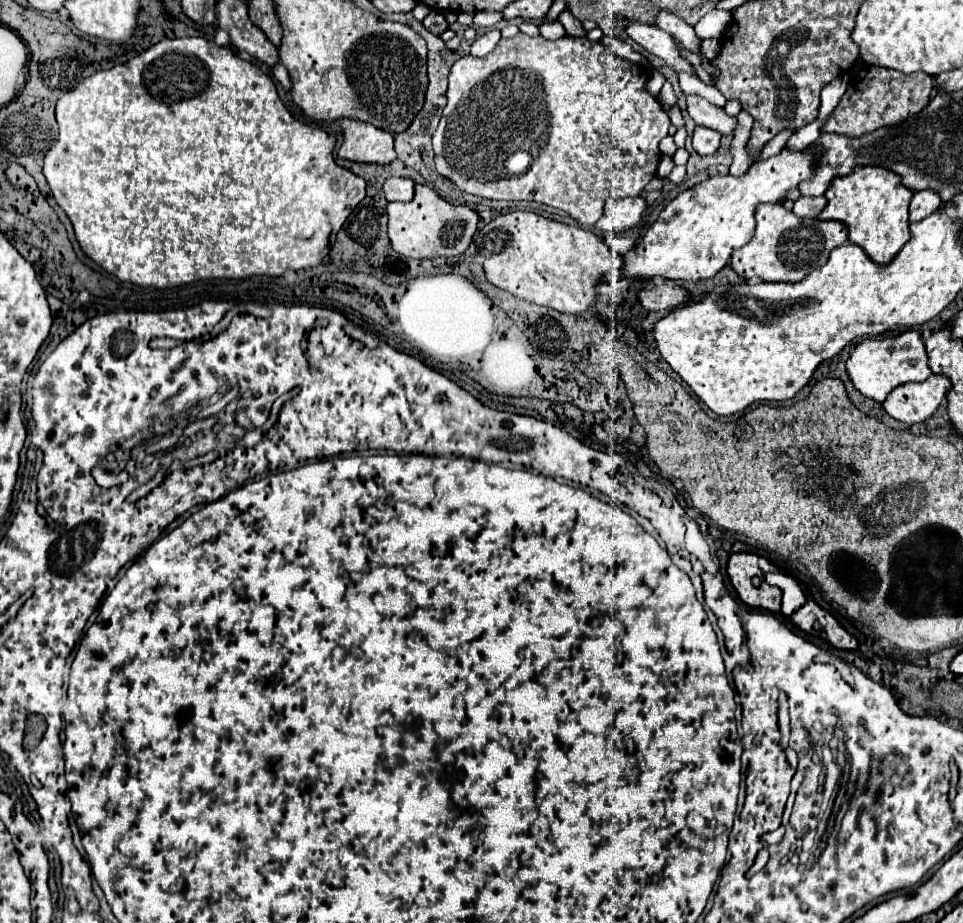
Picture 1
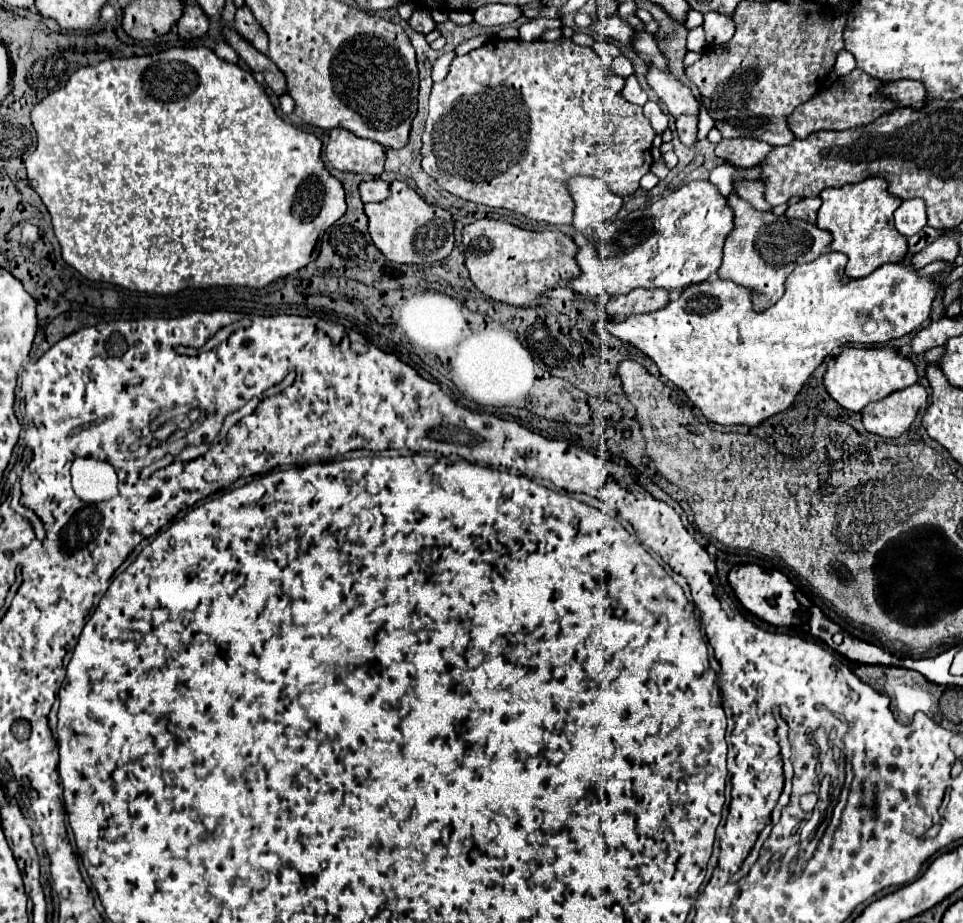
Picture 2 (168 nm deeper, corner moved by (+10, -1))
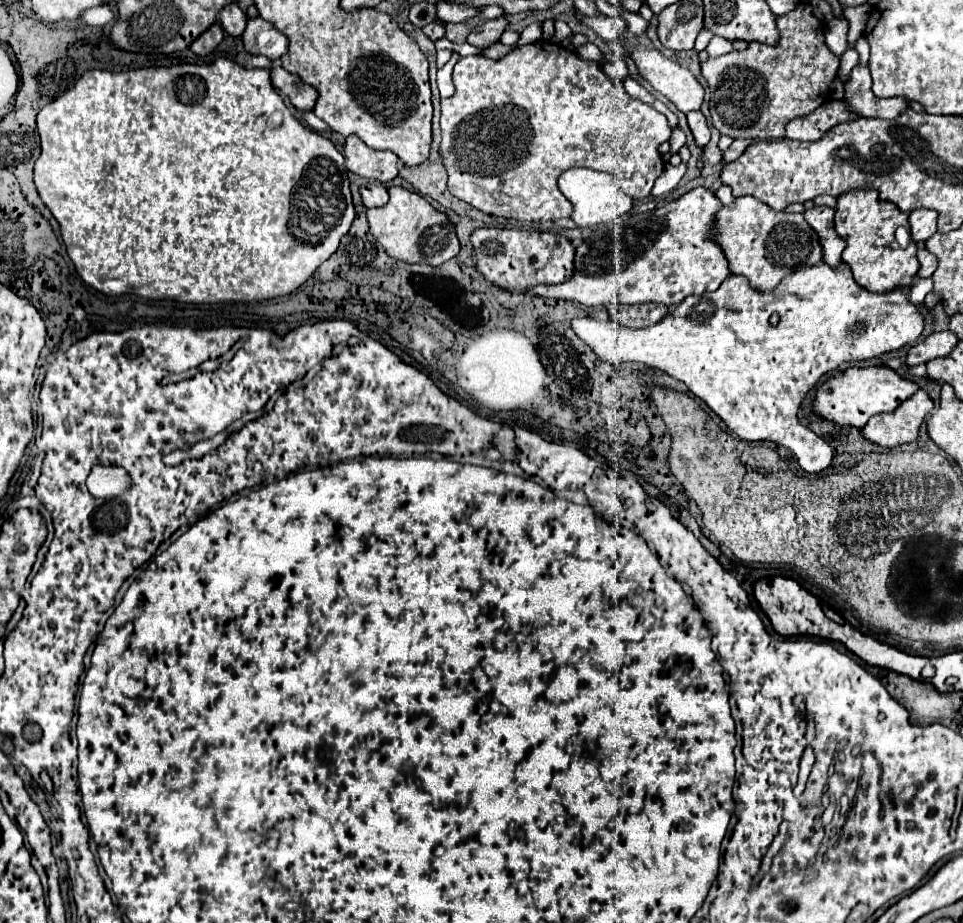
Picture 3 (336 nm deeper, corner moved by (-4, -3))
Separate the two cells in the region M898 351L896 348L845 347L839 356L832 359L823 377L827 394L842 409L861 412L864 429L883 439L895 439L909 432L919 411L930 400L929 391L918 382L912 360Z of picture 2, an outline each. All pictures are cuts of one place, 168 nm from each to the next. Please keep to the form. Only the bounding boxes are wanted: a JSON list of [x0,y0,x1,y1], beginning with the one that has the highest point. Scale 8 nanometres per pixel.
[[823,347,919,413],[861,382,930,439]]

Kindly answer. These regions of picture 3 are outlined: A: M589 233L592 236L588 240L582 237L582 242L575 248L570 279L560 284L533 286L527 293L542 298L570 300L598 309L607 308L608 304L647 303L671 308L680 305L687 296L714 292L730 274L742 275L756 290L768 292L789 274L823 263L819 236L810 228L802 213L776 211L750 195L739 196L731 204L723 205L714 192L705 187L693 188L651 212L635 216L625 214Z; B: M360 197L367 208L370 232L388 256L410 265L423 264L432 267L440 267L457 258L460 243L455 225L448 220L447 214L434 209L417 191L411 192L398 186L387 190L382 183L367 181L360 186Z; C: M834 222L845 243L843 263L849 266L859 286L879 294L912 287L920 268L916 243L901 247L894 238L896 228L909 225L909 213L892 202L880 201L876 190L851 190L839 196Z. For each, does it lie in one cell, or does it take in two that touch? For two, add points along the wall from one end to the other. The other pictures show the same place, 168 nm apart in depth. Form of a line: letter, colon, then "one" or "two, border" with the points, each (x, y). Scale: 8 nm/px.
A: two, border (722, 204), (713, 215), (708, 237), (719, 245), (727, 259), (728, 269), (731, 273)
B: two, border (387, 190), (388, 199), (383, 205), (367, 209)
C: one

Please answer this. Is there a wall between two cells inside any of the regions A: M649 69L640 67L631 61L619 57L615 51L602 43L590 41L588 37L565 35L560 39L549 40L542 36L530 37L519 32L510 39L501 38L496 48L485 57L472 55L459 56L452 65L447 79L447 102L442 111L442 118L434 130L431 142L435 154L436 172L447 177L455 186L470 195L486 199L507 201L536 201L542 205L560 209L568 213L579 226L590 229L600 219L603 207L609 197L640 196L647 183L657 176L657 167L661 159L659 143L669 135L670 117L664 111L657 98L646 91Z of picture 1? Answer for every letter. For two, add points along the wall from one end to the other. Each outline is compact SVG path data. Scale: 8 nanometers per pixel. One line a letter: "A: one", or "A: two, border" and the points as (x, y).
A: one

